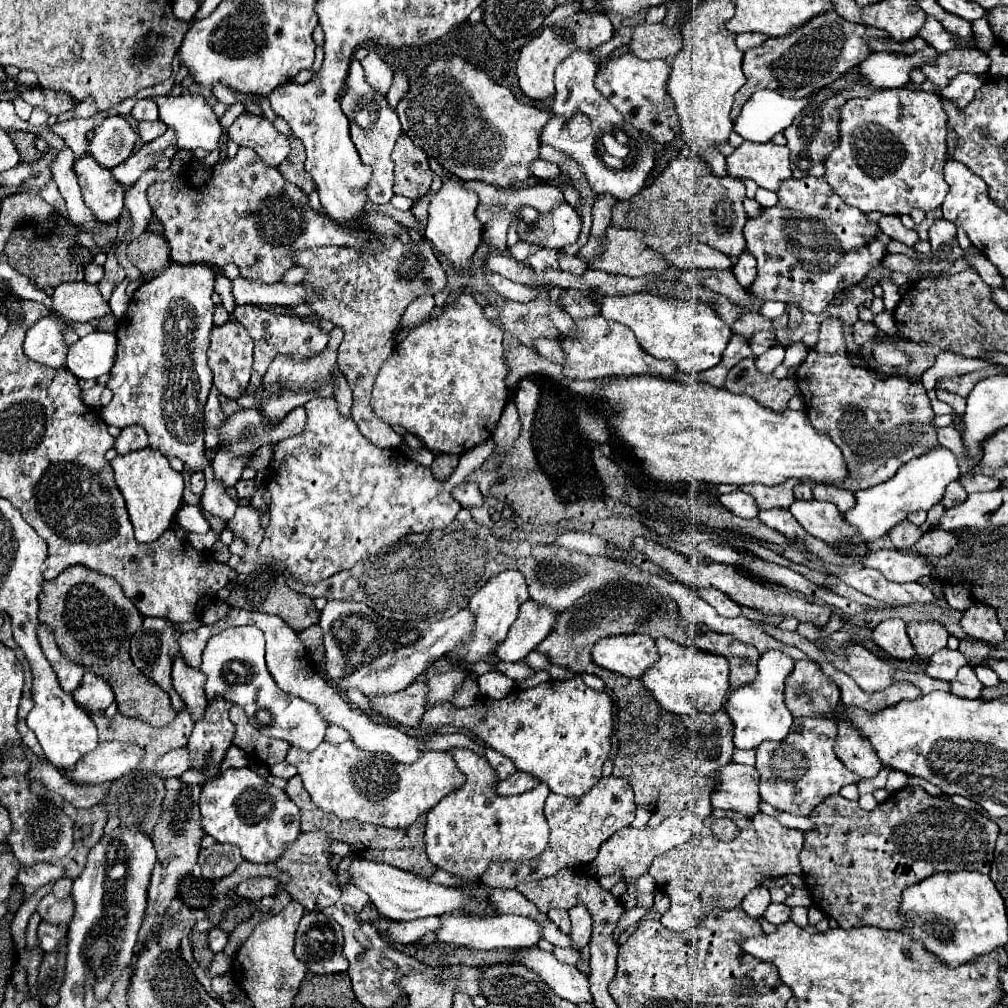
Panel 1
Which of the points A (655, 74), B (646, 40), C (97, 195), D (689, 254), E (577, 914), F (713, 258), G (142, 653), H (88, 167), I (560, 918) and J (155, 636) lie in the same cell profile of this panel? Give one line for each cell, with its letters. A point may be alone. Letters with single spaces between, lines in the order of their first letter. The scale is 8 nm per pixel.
A
B
C H
D F
E
G J
I

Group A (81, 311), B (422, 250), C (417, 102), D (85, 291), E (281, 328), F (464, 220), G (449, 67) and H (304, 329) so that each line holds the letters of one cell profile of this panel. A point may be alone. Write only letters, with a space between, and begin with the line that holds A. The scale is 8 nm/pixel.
A D
B
C G
E H
F

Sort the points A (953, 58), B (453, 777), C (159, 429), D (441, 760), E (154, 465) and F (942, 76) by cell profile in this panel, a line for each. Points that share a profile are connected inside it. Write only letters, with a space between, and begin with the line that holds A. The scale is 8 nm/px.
A F
B D
C
E

